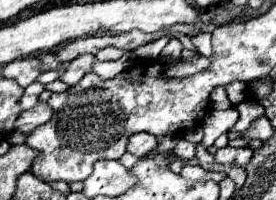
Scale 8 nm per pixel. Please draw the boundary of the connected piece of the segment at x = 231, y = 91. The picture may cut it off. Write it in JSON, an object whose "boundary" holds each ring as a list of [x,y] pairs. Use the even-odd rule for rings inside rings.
{"boundary":[[[242,81],[228,83],[226,93],[228,93],[228,99],[232,101],[232,105],[238,105],[240,101],[246,99],[246,83],[242,83]]]}

